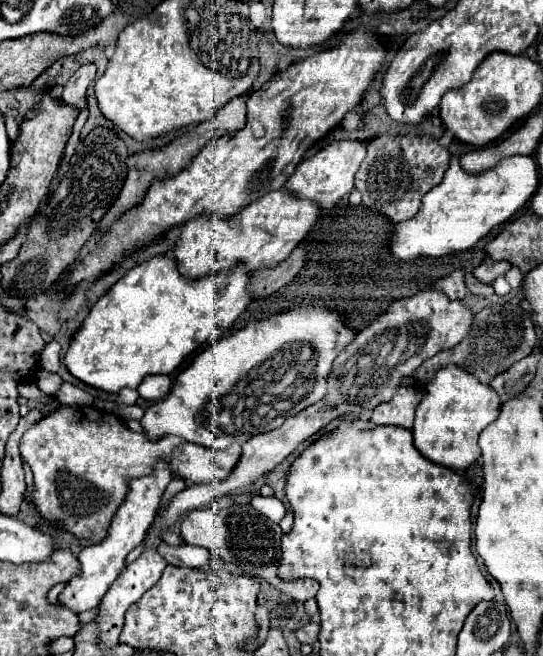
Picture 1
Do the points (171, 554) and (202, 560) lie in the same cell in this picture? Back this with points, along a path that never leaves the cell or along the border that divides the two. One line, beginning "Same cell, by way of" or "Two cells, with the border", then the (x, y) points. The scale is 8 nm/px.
Same cell, by way of (174, 553)

